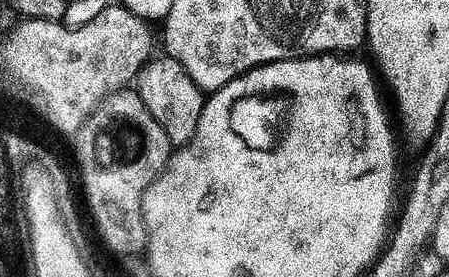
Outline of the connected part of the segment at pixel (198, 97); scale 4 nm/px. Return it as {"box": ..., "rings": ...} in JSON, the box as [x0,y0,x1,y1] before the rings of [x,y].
{"box":[137,55,205,146],"rings":[[[170,55],[156,56],[139,74],[137,92],[145,107],[149,107],[149,115],[153,115],[153,119],[161,123],[165,135],[169,135],[172,146],[190,145],[201,119],[205,94],[197,87],[197,83],[193,83],[189,71],[185,71],[185,67],[181,67],[181,63],[177,63],[177,59]]]}

